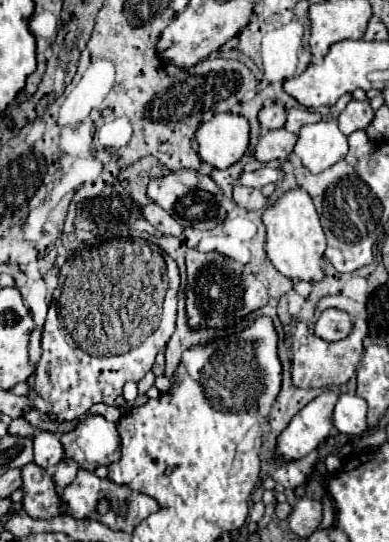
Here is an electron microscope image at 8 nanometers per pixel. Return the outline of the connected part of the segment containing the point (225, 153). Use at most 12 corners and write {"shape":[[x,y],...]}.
{"shape":[[216,114],[198,128],[202,162],[226,170],[246,154],[250,122]]}

